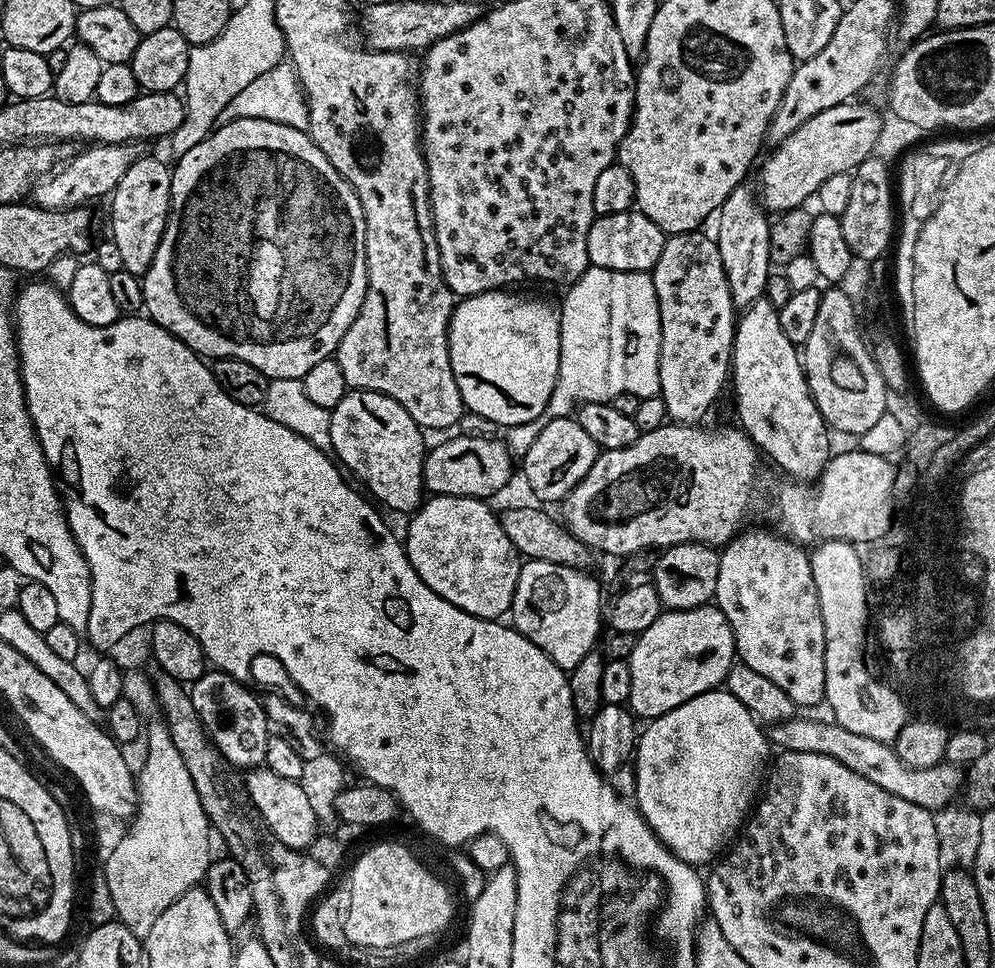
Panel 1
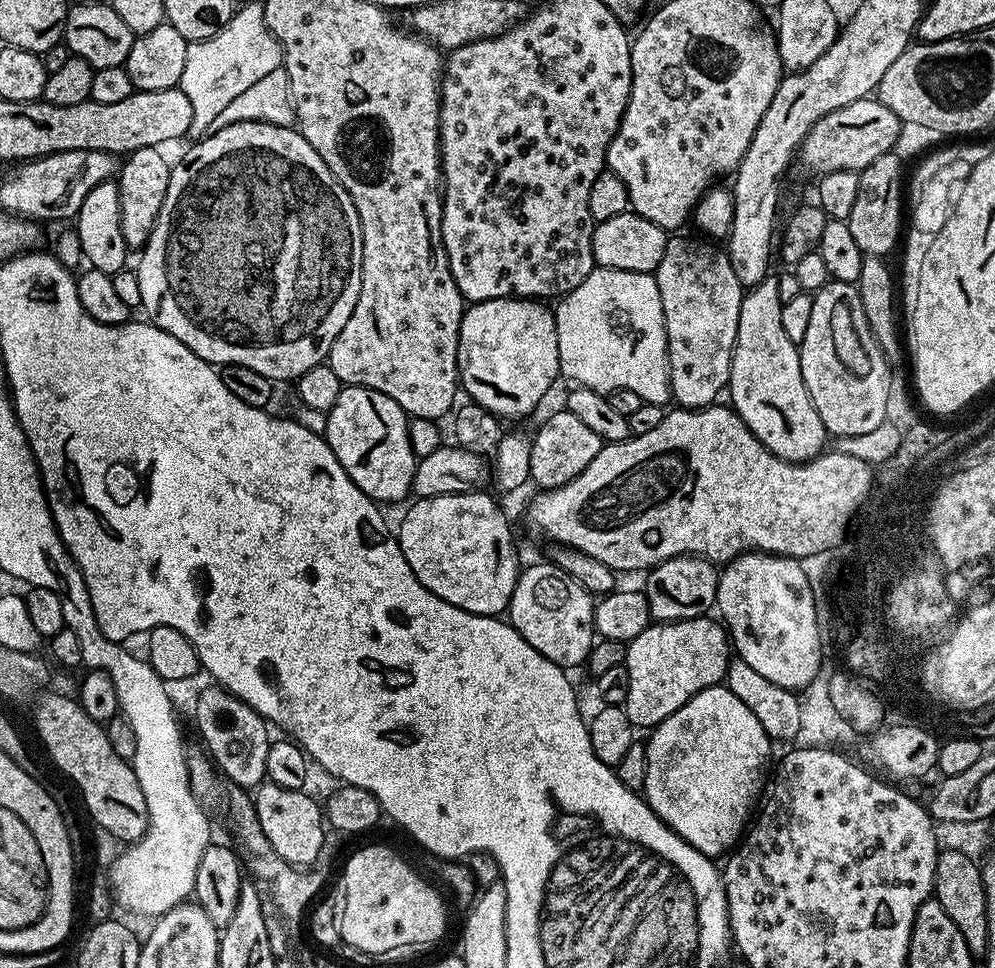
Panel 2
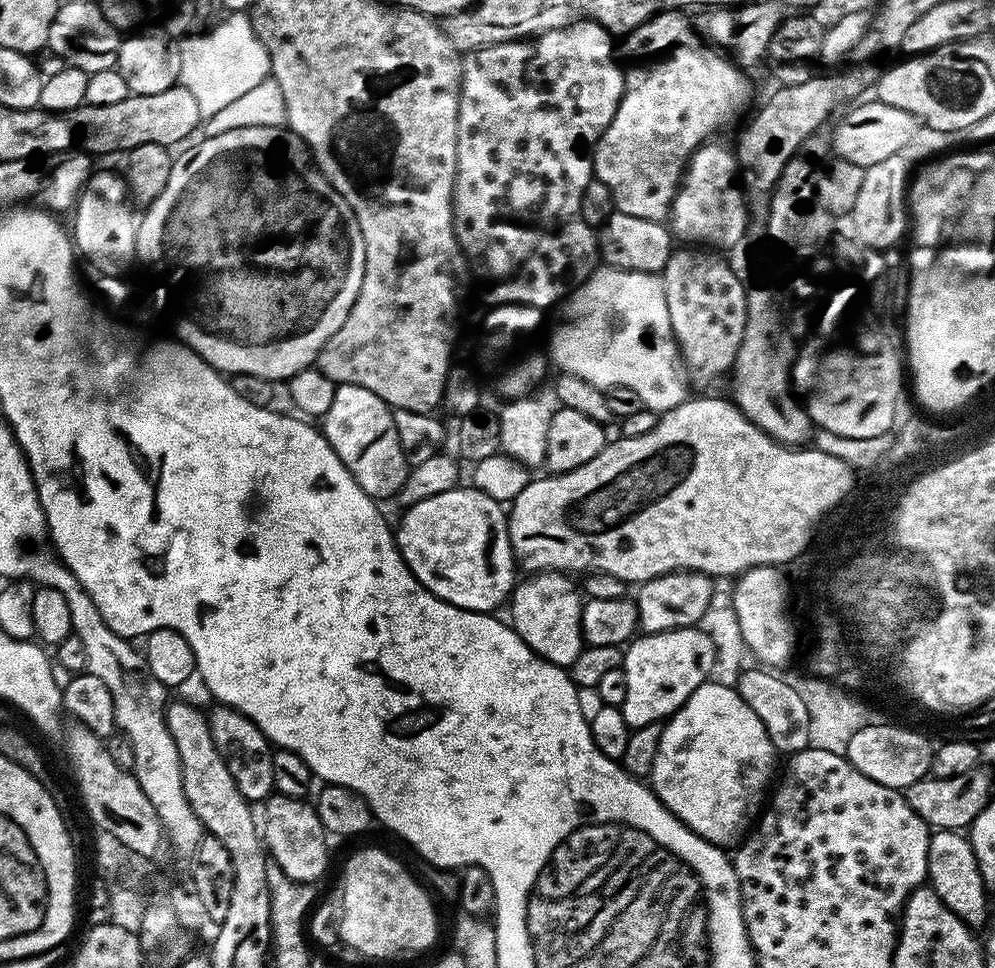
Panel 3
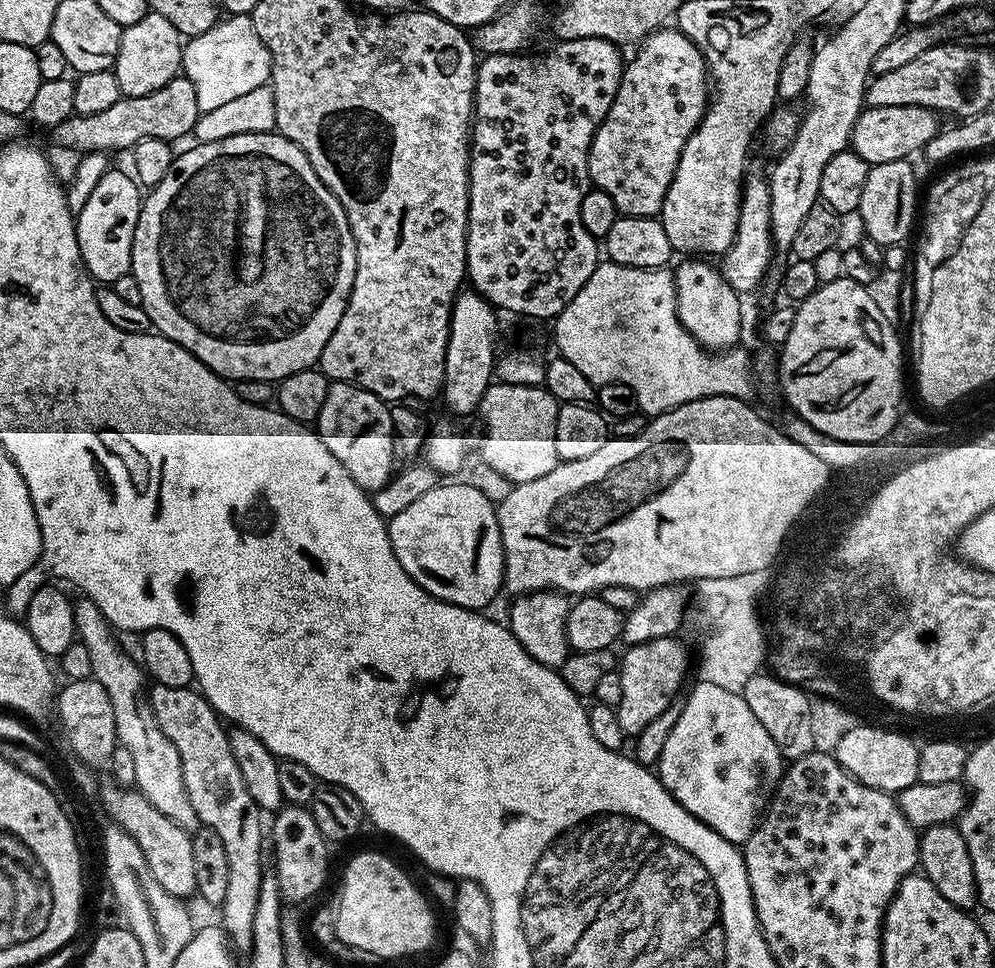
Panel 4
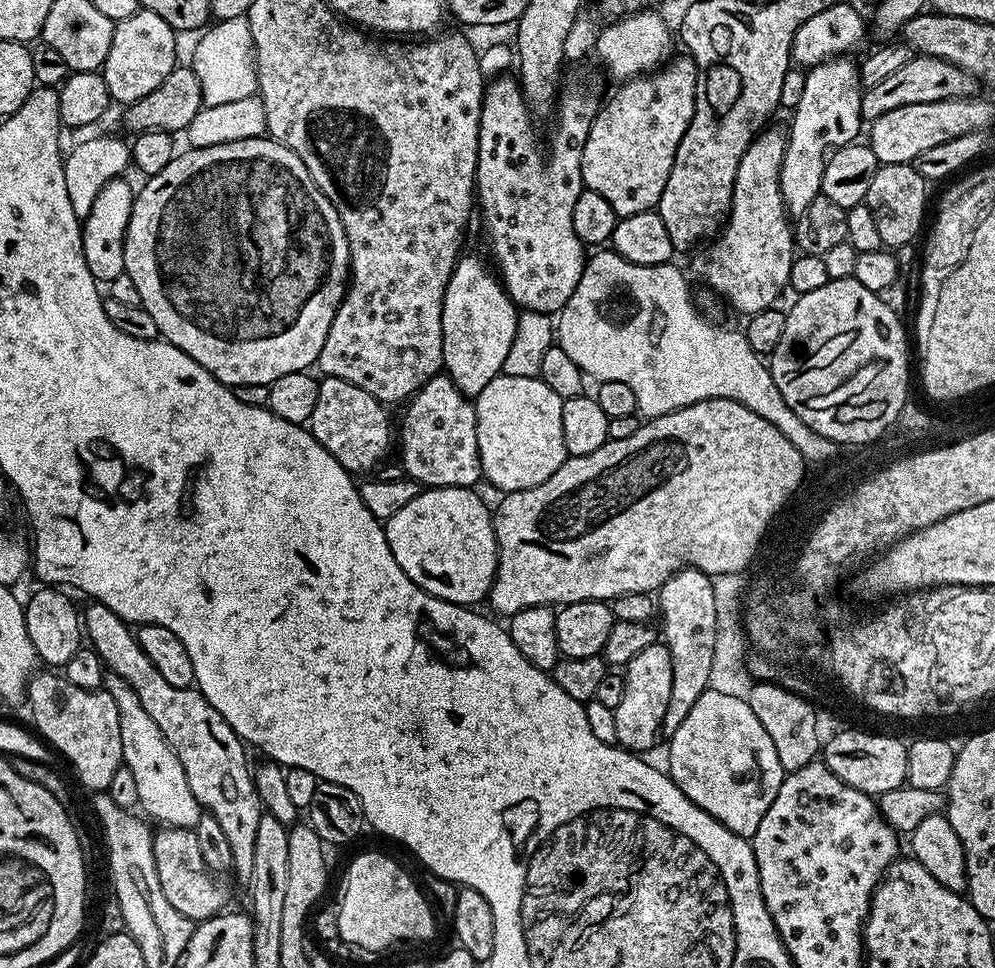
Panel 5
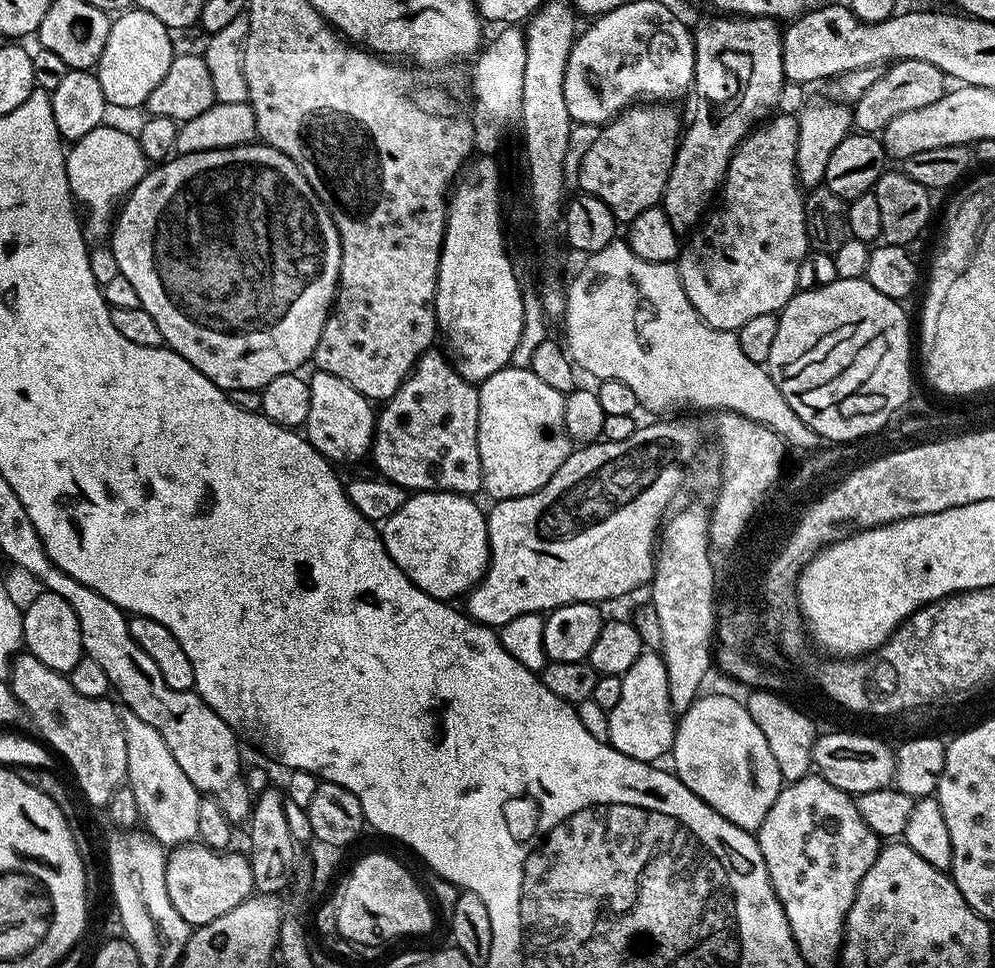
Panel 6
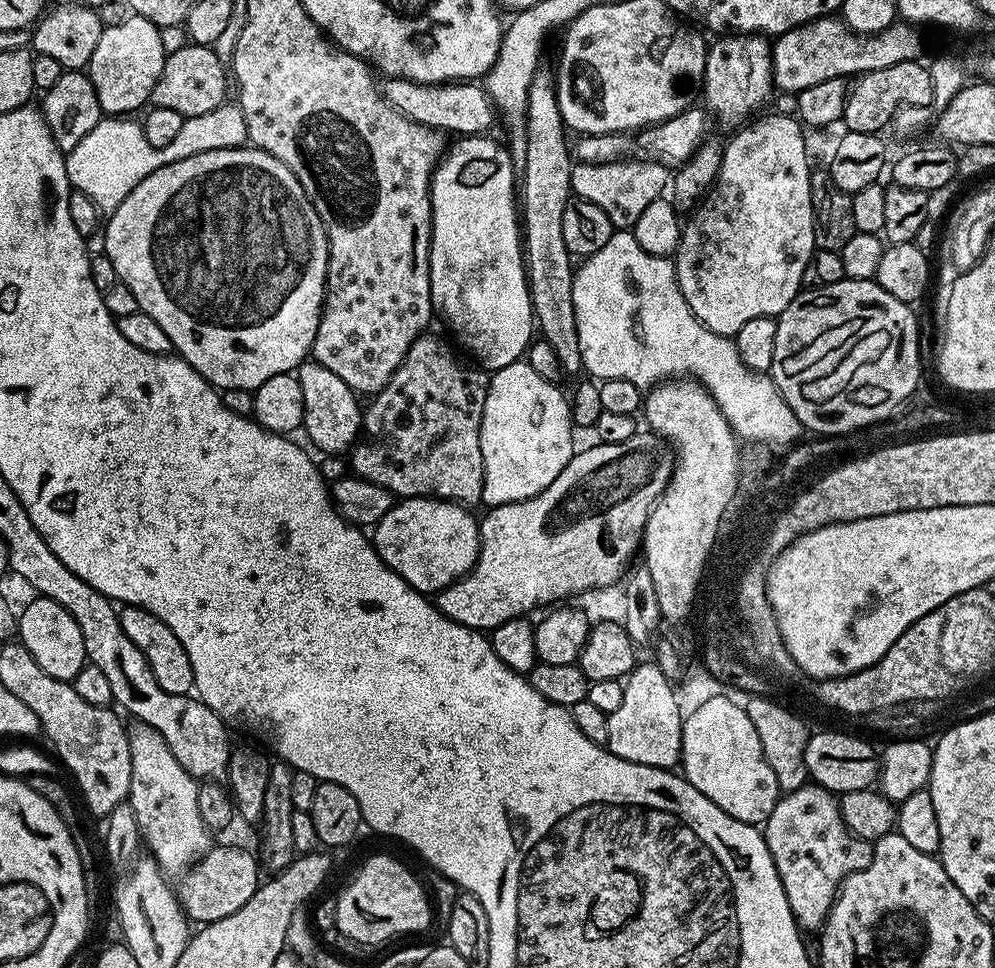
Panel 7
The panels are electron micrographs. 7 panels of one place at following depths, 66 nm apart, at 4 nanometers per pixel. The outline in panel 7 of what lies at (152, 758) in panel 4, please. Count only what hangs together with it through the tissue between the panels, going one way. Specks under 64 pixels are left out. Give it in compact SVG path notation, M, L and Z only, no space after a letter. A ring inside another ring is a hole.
M133 723L128 728L128 741L132 755L132 781L128 791L128 800L134 814L138 818L140 835L147 851L157 861L165 873L183 874L208 851L210 833L202 822L202 814L198 814L198 784L187 770L170 754L170 746L162 738L162 734L154 731L149 724Z

